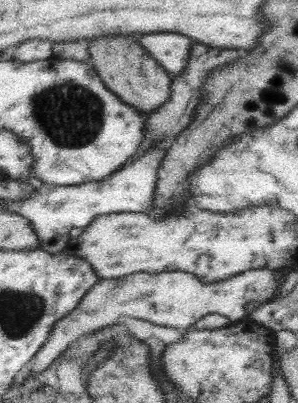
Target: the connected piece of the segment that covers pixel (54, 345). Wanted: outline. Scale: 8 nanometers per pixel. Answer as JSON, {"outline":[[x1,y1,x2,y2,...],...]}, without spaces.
{"outline":[[265,268,247,270,222,279,219,283,204,282,197,275,183,271,158,274,139,272,117,279,102,279,87,292,82,302,70,314,55,324,50,340,38,351,17,382,23,382,23,379,34,373,46,371,57,364,59,357,63,356,71,343,80,339,81,335,95,333,103,327,115,325,124,315,175,329,195,326,200,319,210,313,222,315,230,322,236,322,249,317,246,313,247,302,257,302,261,305,261,302,273,299,279,283,280,275,274,273,274,270]]}

